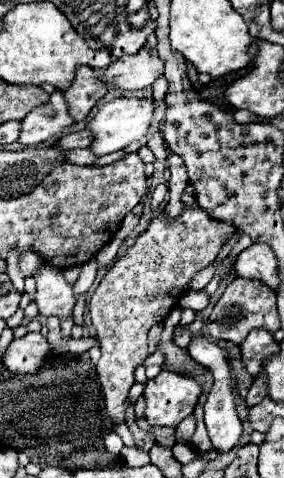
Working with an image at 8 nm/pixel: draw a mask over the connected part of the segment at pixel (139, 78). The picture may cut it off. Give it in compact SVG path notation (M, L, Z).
M145 46L133 54L123 56L111 66L105 68L105 84L121 90L139 90L149 88L161 74L165 62L157 56L155 50L147 50Z

